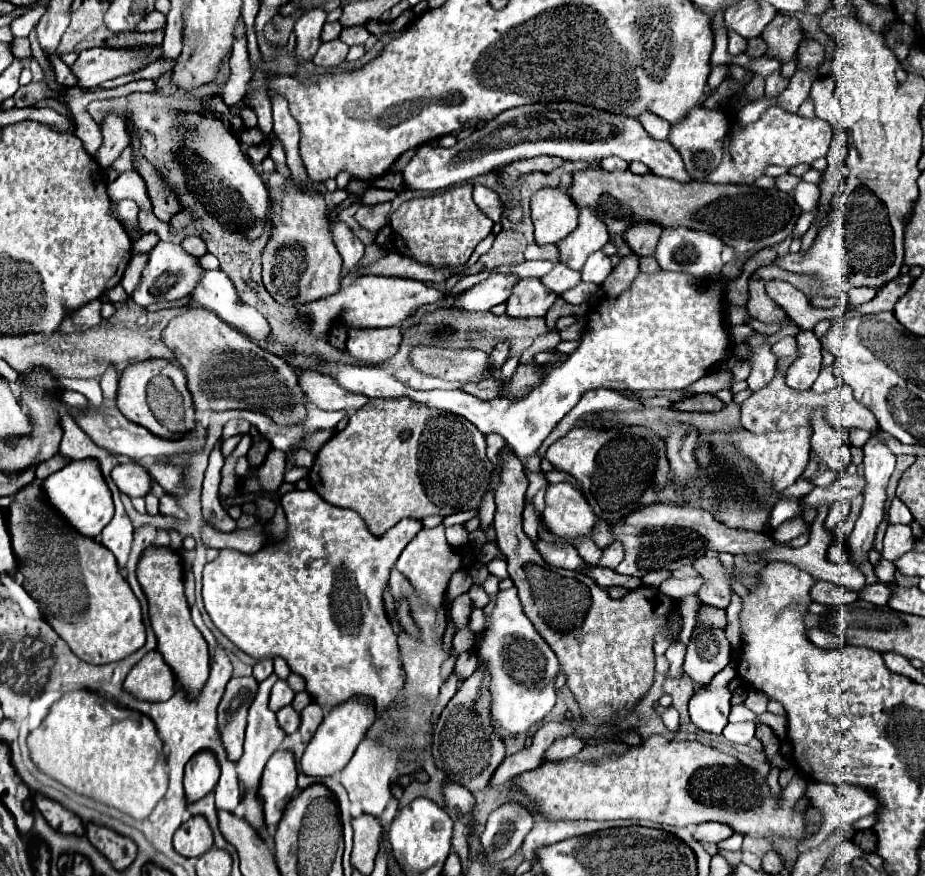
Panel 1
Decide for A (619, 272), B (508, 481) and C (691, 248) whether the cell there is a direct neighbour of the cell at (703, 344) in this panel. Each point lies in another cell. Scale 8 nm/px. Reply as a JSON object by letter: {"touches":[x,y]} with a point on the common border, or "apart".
{"A":{"touches":[621,291]},"B":{"touches":[514,452]},"C":{"touches":[680,271]}}

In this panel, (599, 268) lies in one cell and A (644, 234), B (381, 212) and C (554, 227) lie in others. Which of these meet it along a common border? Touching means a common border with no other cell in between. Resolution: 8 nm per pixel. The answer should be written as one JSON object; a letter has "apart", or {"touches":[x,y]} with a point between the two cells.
{"A":"apart","B":"apart","C":"apart"}

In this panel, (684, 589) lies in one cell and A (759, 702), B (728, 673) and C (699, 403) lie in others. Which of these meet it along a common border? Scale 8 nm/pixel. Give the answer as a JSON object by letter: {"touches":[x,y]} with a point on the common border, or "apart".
{"A":"apart","B":"apart","C":"apart"}

